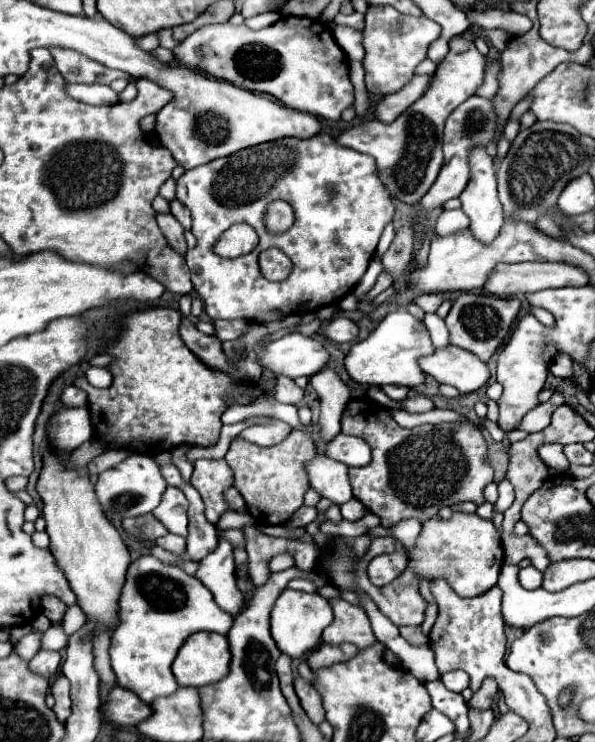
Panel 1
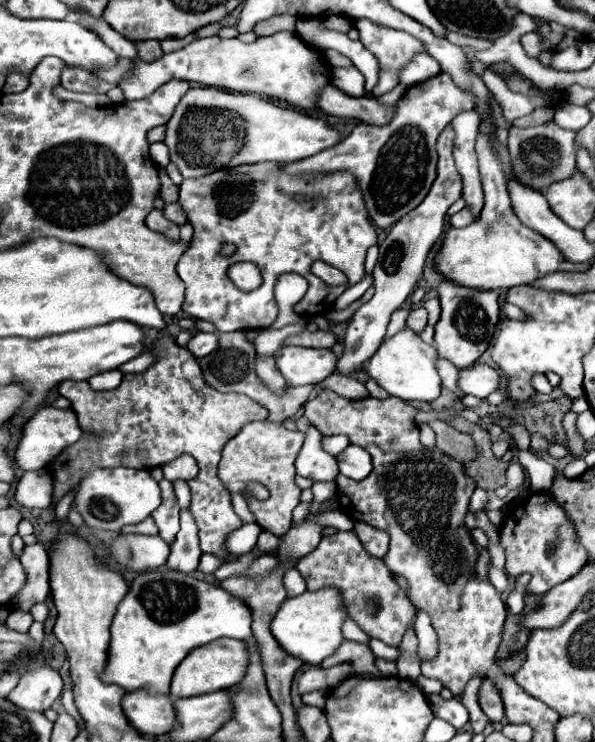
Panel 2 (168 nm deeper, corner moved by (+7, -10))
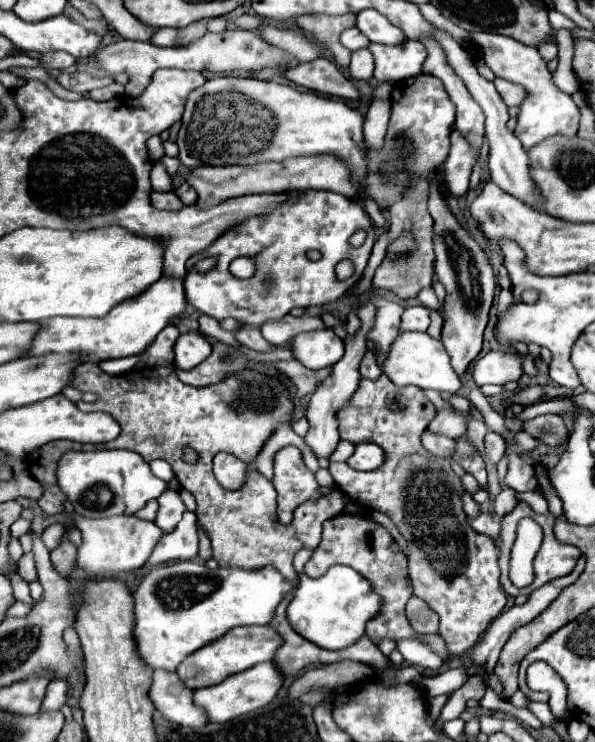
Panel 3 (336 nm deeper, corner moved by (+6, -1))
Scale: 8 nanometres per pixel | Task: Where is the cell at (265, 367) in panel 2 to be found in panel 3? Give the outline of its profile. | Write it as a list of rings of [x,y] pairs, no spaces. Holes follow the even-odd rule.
[[[243,326],[243,328],[239,328],[239,330],[235,332],[235,338],[237,338],[243,346],[247,346],[247,348],[251,348],[251,350],[255,350],[255,352],[271,352],[271,350],[275,348],[273,344],[265,342],[265,338],[261,336],[261,330],[259,330],[257,326]]]

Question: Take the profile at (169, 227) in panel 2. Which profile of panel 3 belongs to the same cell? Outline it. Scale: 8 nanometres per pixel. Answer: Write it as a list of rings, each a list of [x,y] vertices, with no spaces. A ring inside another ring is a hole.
[[[153,192],[151,194],[151,204],[157,210],[181,210],[183,204],[173,192]]]

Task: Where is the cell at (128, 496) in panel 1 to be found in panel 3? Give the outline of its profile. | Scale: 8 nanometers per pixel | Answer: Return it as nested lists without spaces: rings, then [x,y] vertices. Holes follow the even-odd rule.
[[[95,450],[95,452],[67,452],[59,460],[59,470],[57,470],[59,486],[67,494],[67,500],[75,506],[75,512],[85,516],[85,518],[109,518],[109,516],[119,516],[119,514],[135,514],[141,510],[151,498],[159,498],[159,494],[167,488],[167,482],[157,478],[151,470],[149,464],[137,456],[137,452],[129,450]]]

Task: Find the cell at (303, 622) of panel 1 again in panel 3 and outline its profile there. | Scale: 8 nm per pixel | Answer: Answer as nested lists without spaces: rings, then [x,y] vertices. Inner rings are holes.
[[[331,566],[327,574],[317,580],[307,576],[299,580],[301,584],[287,606],[289,624],[305,640],[325,650],[341,650],[357,642],[365,634],[365,622],[379,612],[379,596],[371,590],[369,582],[349,566]]]

